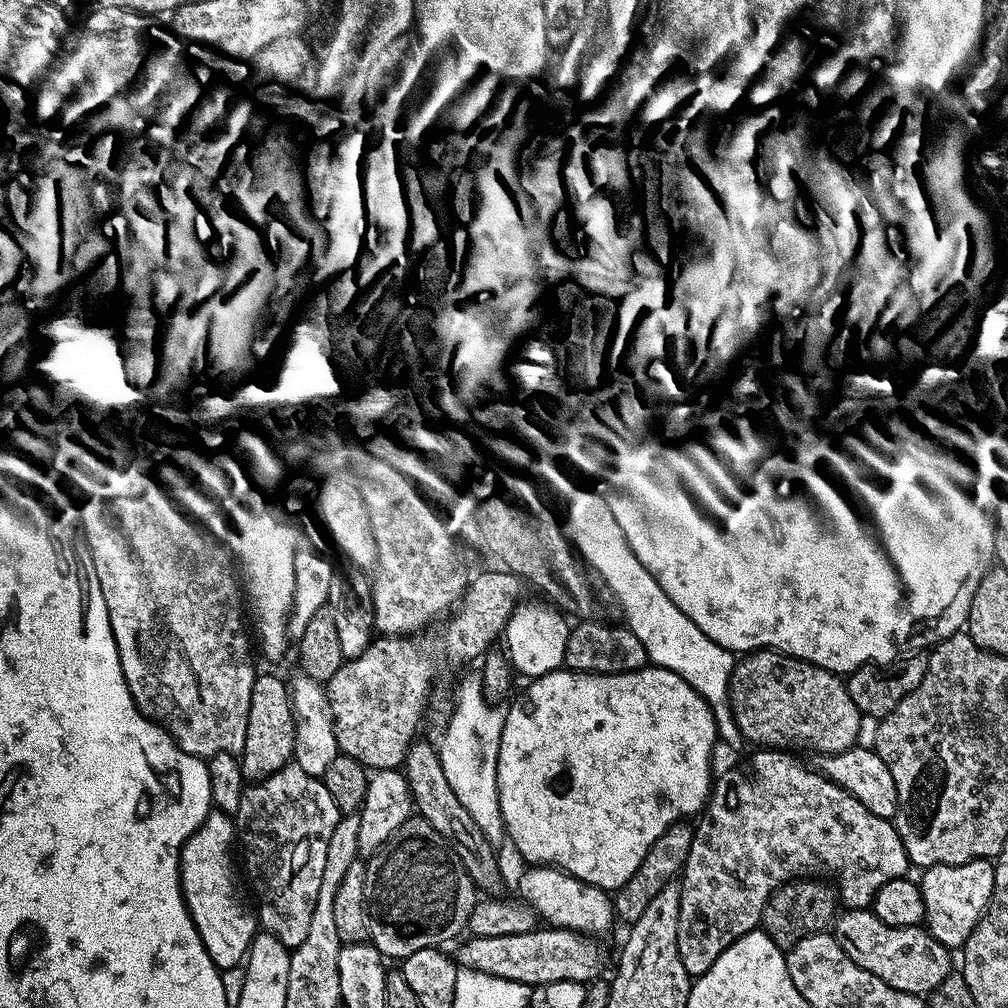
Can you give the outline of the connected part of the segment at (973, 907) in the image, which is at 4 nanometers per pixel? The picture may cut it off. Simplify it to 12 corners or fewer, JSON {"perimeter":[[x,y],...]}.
{"perimeter":[[991,859],[935,864],[919,877],[923,923],[949,950],[992,901]]}

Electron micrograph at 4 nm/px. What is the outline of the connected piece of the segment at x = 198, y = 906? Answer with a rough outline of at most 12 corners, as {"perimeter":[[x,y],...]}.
{"perimeter":[[213,810],[178,850],[188,916],[221,970],[257,917],[232,877],[233,817]]}

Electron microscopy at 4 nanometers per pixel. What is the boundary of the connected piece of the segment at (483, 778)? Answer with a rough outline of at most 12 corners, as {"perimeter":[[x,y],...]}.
{"perimeter":[[479,675],[456,688],[438,740],[458,802],[493,846],[503,707]]}

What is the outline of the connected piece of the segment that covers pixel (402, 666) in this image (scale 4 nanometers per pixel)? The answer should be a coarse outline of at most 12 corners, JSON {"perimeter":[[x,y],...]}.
{"perimeter":[[480,572],[425,640],[377,635],[327,680],[337,749],[403,765],[445,656],[479,661],[525,581]]}

